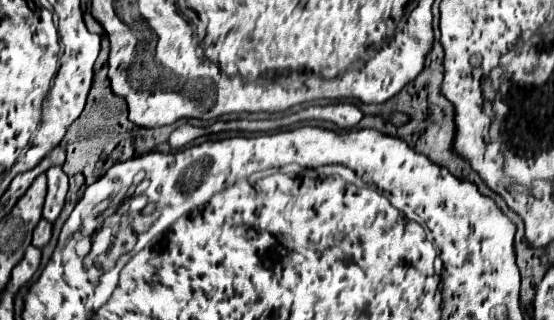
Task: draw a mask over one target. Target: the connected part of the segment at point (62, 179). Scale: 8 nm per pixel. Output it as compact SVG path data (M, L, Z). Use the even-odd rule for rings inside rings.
M52 166L46 174L48 174L48 194L46 194L42 216L48 222L54 222L64 206L64 200L66 200L68 176L64 174L64 170L60 166Z

